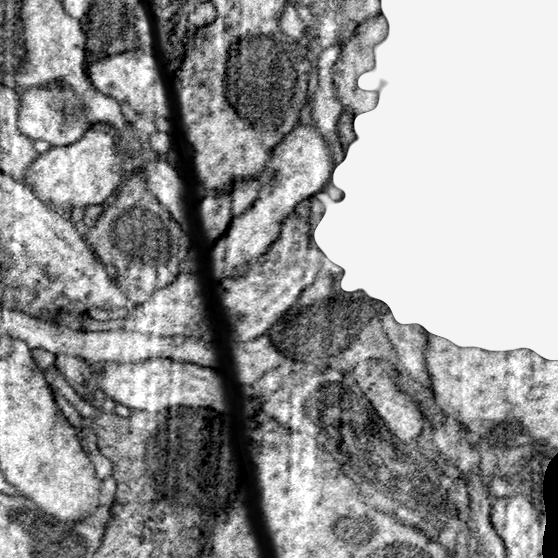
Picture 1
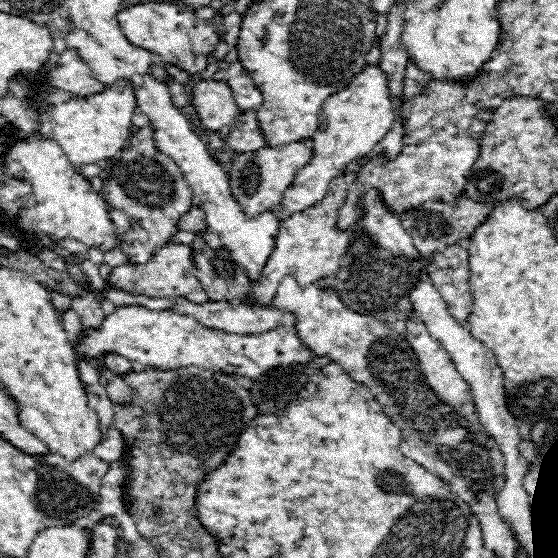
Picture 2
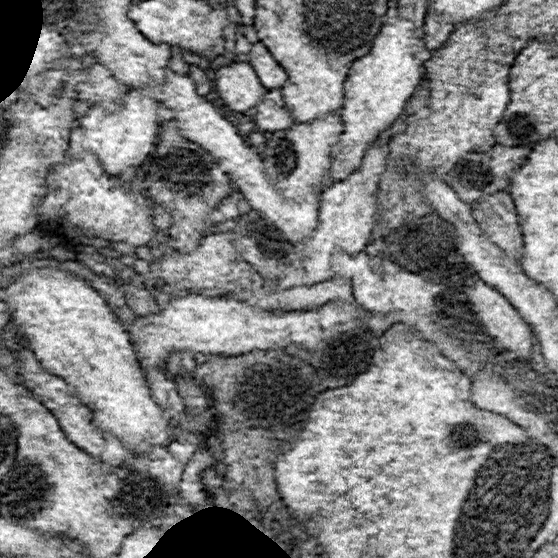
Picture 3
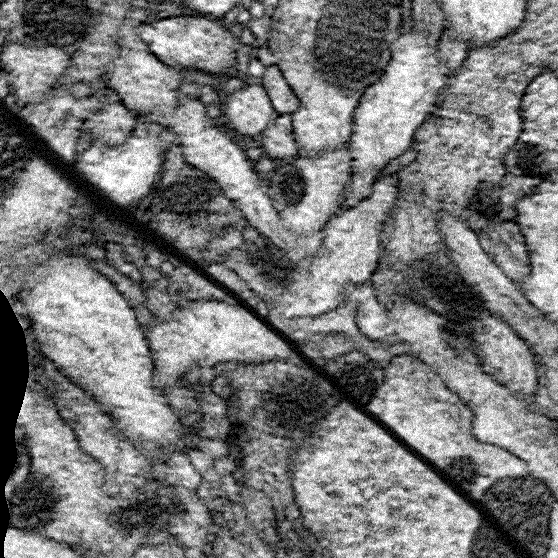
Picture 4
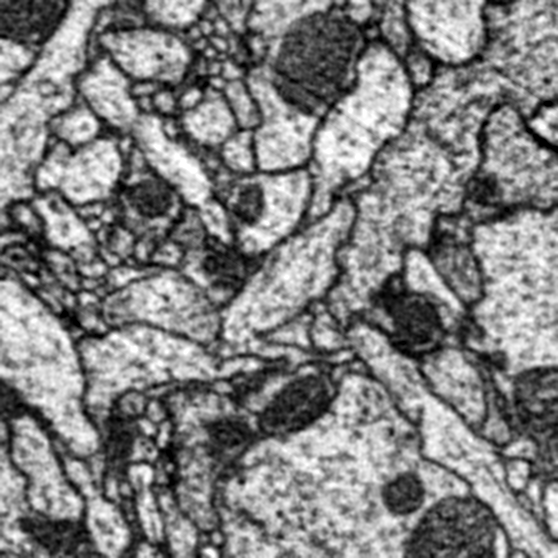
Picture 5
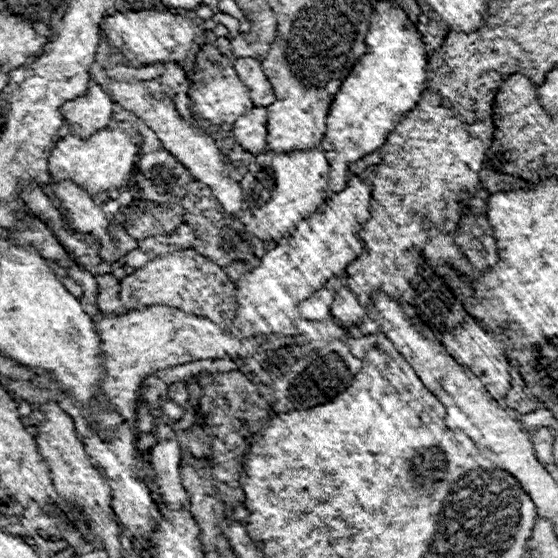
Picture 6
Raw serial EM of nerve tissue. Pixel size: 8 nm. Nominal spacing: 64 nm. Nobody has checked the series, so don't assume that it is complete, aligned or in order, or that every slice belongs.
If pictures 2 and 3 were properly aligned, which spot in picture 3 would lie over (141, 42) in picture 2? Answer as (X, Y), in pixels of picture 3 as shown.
(158, 36)

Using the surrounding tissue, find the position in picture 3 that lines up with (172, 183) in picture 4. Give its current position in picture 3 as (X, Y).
(167, 153)

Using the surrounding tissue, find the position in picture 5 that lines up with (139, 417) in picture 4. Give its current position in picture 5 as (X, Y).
(71, 435)

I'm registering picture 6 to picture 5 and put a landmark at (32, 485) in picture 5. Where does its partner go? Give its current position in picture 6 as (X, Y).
(58, 470)

